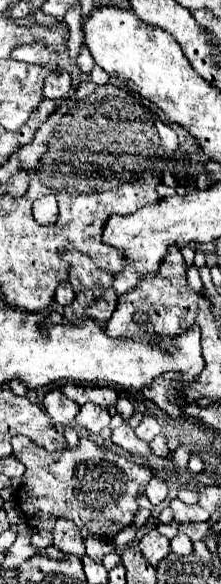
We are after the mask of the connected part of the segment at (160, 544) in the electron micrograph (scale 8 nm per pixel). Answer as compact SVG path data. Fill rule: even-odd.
M155 528L145 534L139 542L139 548L143 552L143 556L149 560L149 564L157 566L167 554L169 554L169 538L165 538L163 534L159 534Z

